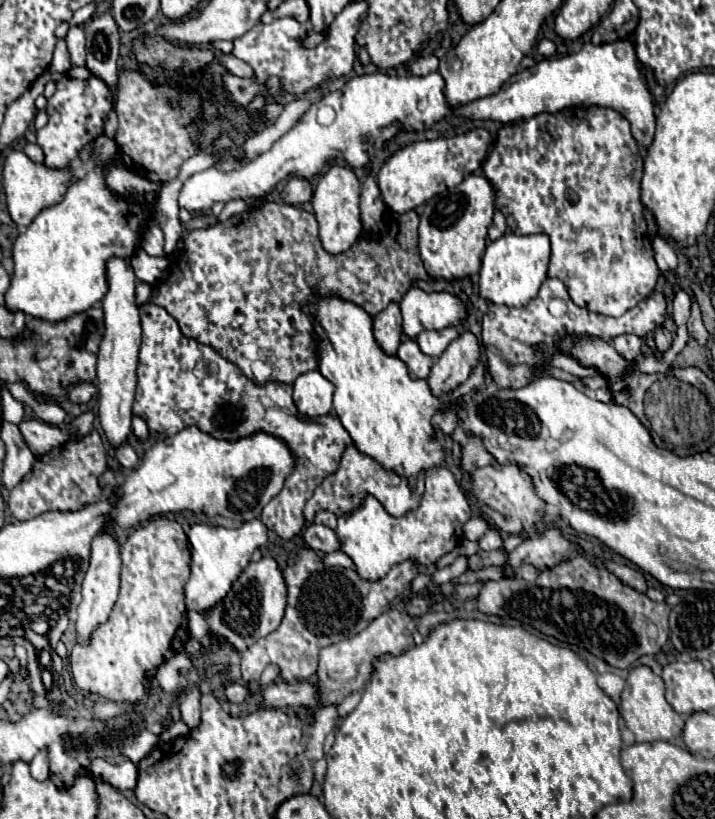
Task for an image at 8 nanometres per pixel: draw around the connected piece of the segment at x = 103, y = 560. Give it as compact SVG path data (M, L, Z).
M110 533L98 535L92 541L92 557L90 557L90 569L86 571L86 577L82 581L82 601L78 605L78 619L76 619L76 641L80 645L88 645L92 633L96 627L104 625L110 617L110 611L118 599L118 587L120 587L120 547L116 543L116 537Z

